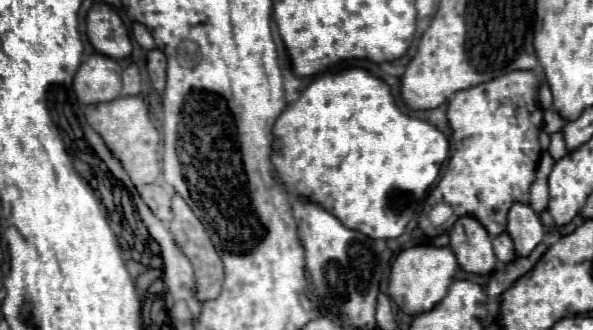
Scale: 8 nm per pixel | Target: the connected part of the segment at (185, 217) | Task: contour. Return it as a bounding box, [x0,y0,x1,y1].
[169,190,223,302]

